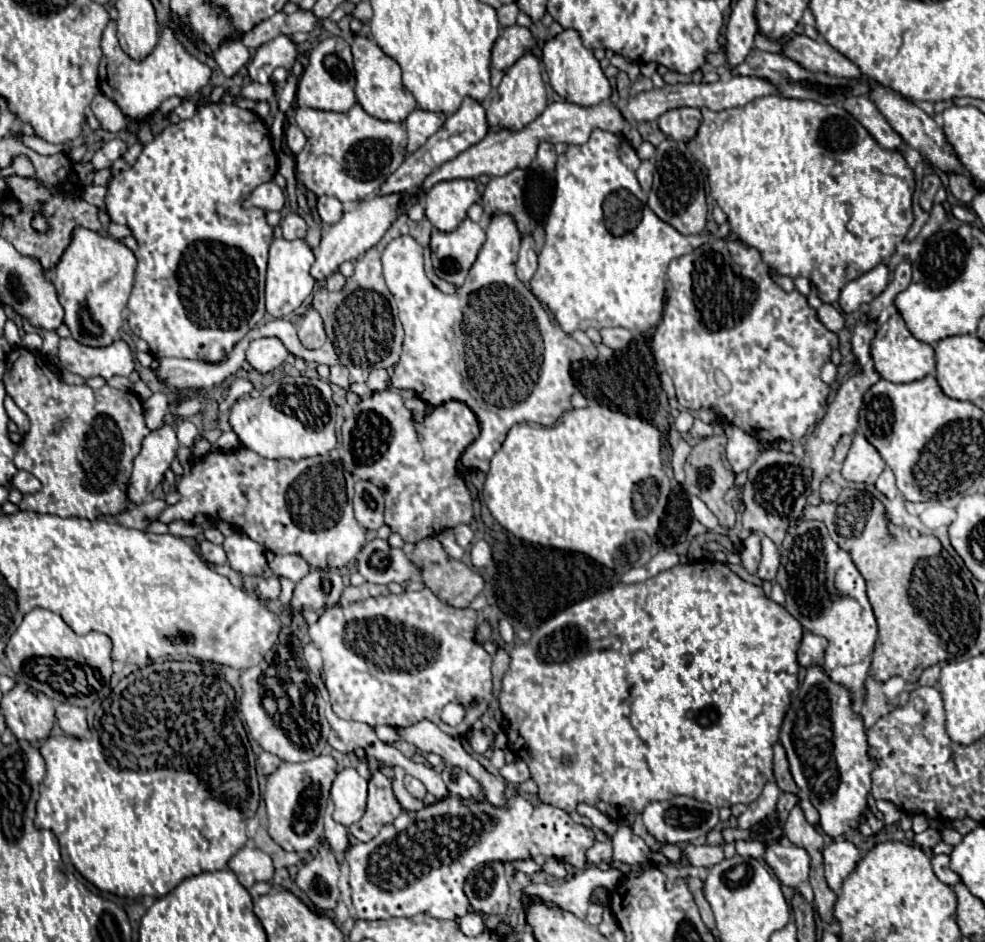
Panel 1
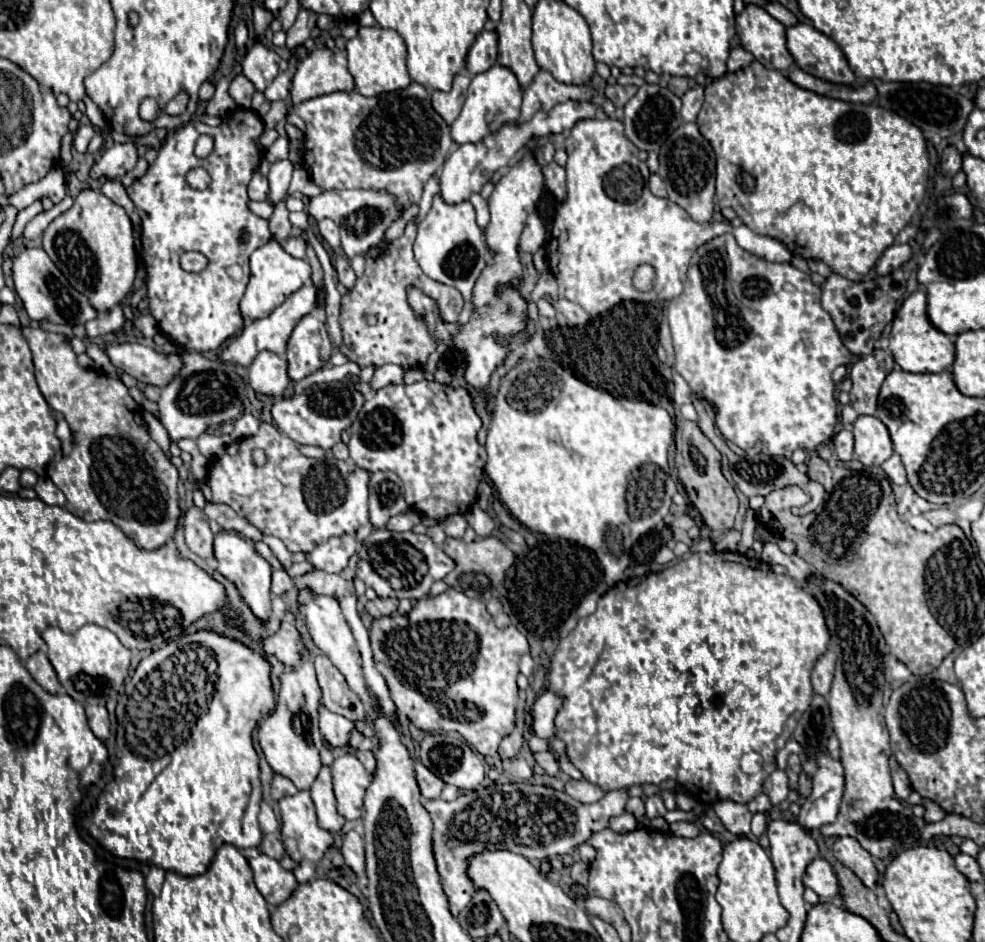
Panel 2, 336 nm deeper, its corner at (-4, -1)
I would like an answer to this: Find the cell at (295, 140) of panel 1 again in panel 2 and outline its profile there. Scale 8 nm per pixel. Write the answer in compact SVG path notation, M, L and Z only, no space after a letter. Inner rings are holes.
M280 160L274 162L270 166L270 174L268 174L268 182L270 182L270 190L268 190L268 202L270 204L278 204L284 200L286 192L288 192L288 184L290 184L290 176L292 176L292 164L290 160Z

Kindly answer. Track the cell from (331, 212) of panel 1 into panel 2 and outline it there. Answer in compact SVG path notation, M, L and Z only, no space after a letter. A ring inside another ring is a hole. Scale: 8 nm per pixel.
M320 220L320 222L318 222L318 230L320 230L322 238L330 244L332 250L338 250L338 248L340 248L338 228L336 228L336 224L332 224L332 220Z

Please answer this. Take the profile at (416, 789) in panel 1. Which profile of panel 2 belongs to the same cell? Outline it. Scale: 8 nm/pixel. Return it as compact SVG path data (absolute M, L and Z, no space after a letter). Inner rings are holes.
M416 762L414 770L416 770L416 780L418 780L422 796L424 798L438 798L446 784L436 774L432 774L422 762Z

